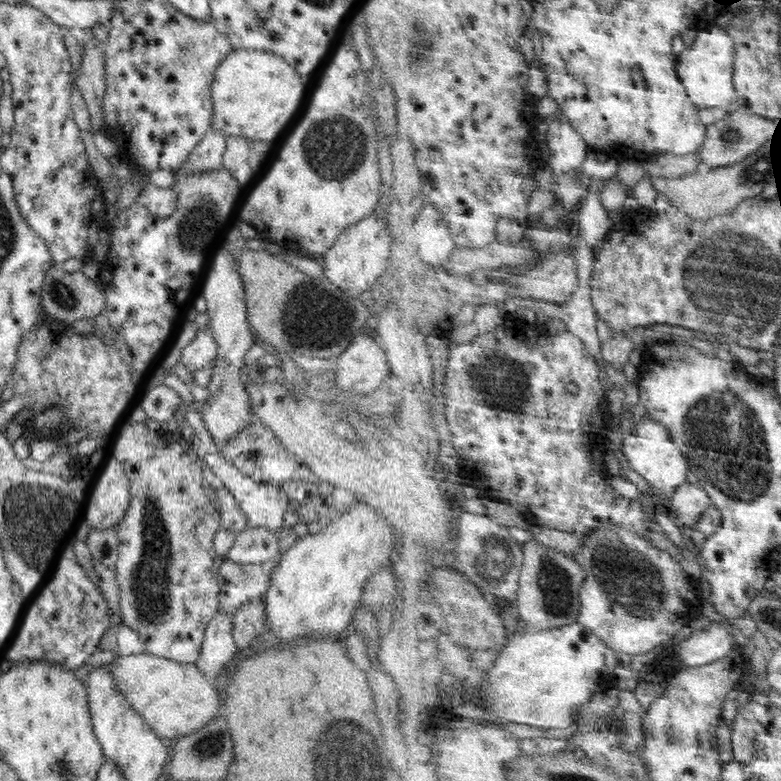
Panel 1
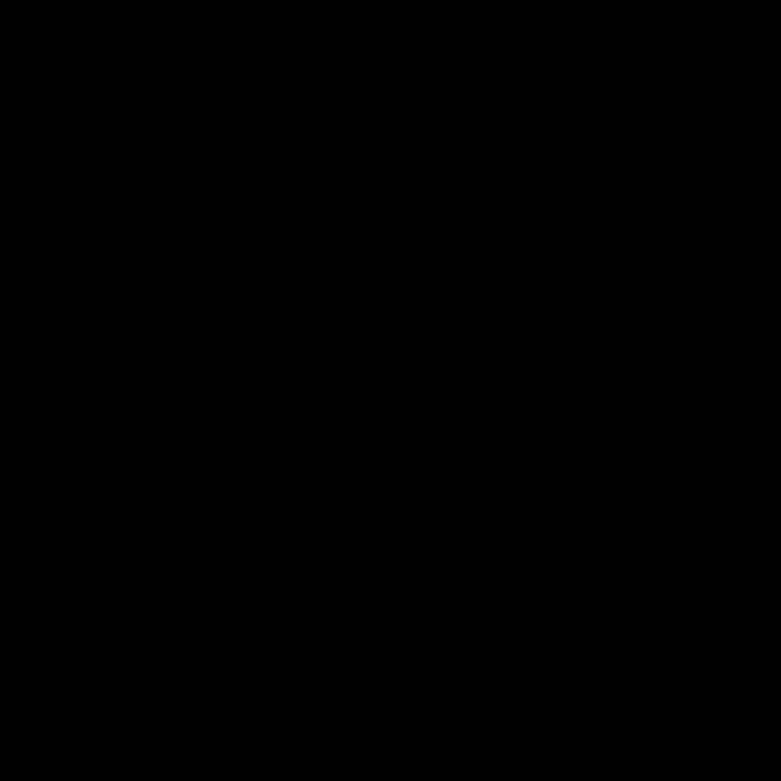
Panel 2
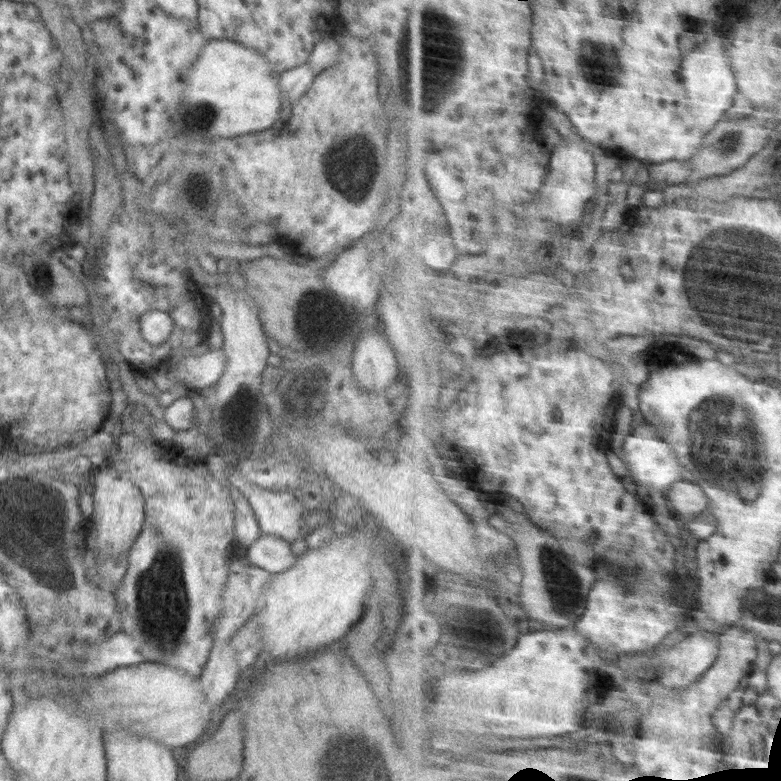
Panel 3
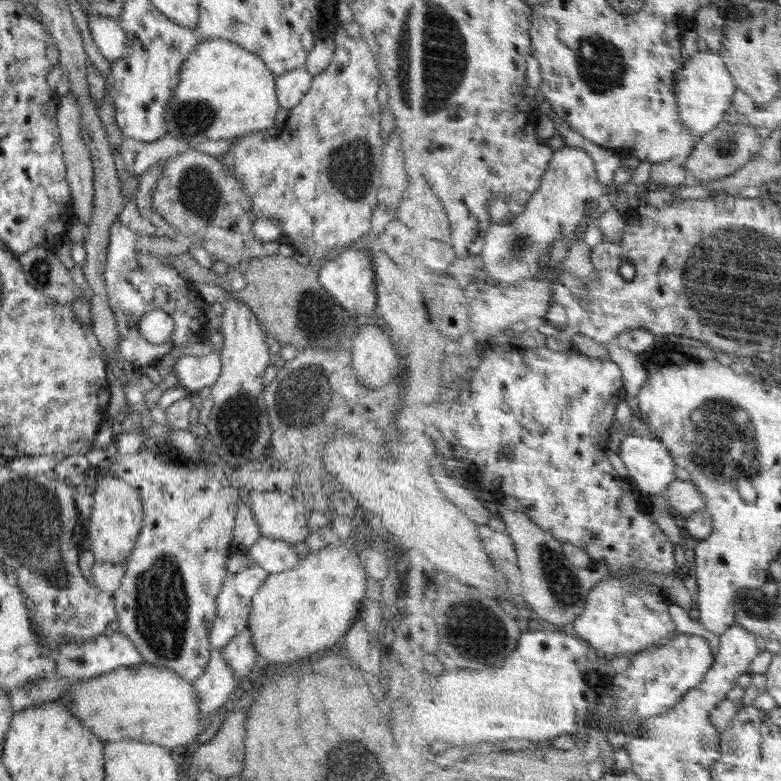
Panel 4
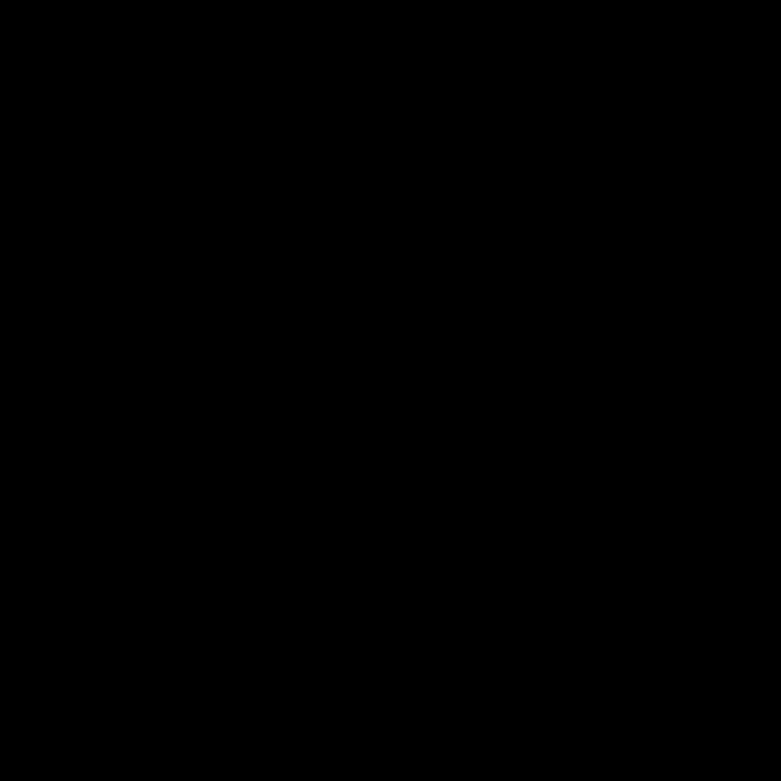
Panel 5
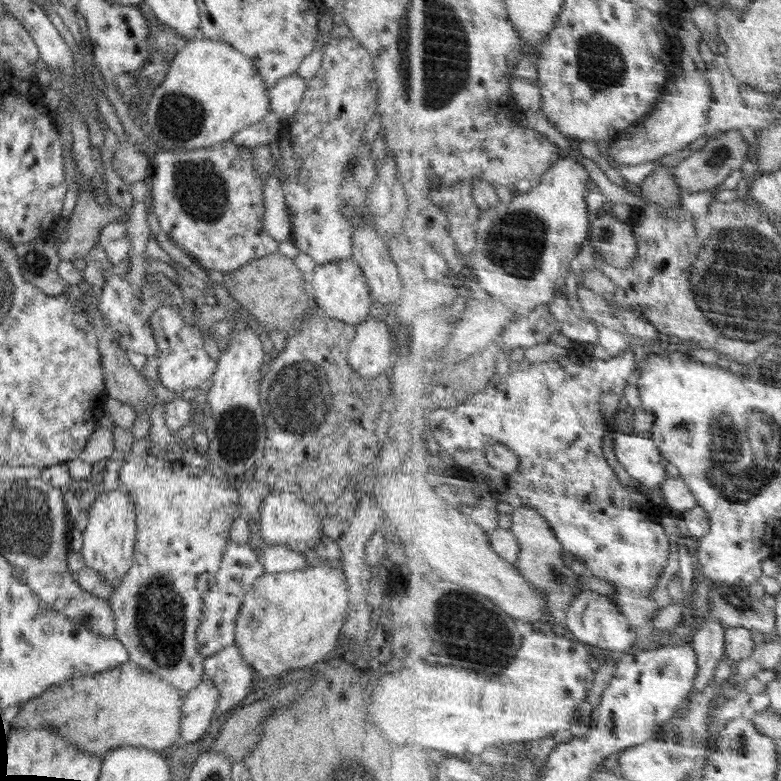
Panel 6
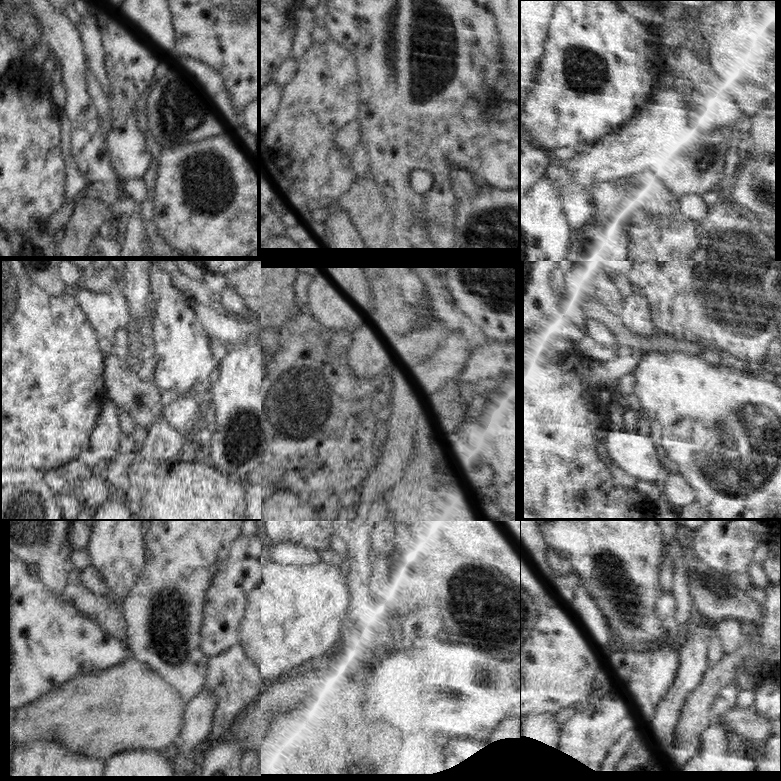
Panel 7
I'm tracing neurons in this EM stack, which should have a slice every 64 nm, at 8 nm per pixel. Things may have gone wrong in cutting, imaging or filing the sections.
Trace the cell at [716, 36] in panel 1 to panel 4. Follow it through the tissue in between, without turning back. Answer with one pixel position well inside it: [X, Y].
[707, 88]

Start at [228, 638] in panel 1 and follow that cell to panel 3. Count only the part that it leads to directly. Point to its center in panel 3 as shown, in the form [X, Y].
[219, 678]

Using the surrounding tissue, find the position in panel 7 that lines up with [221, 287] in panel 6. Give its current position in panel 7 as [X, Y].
[226, 285]

